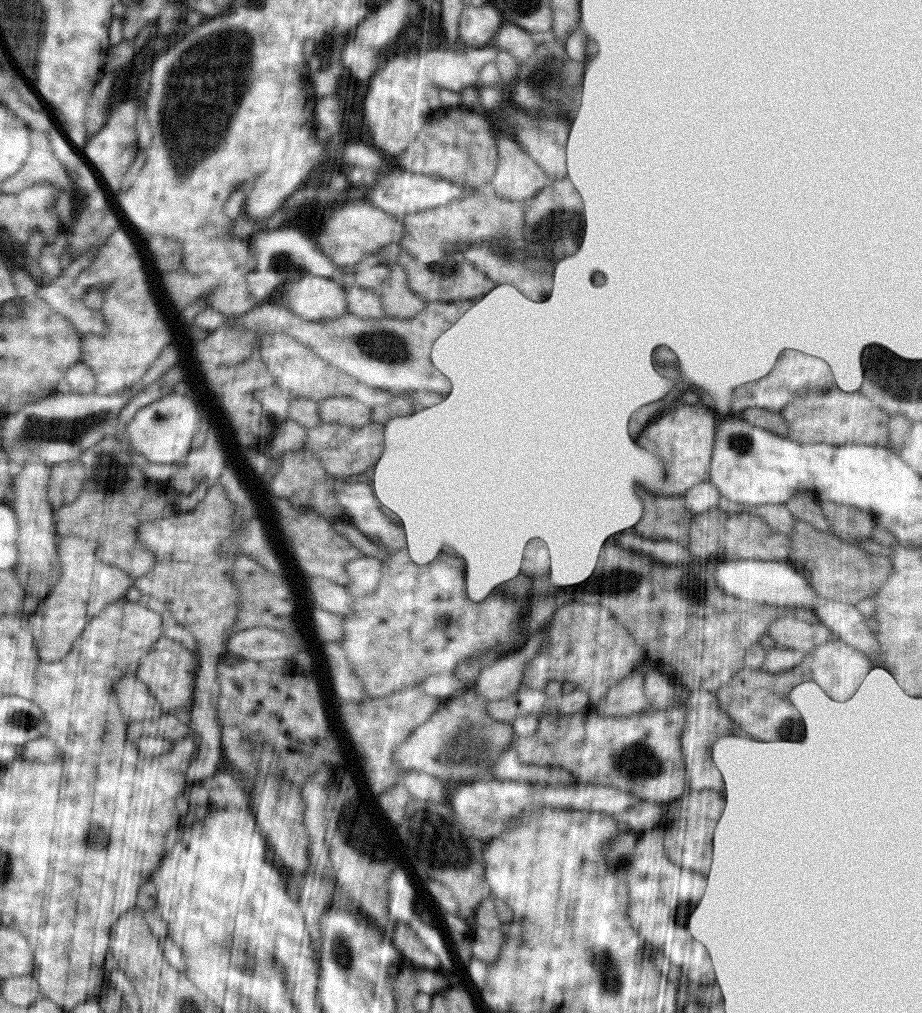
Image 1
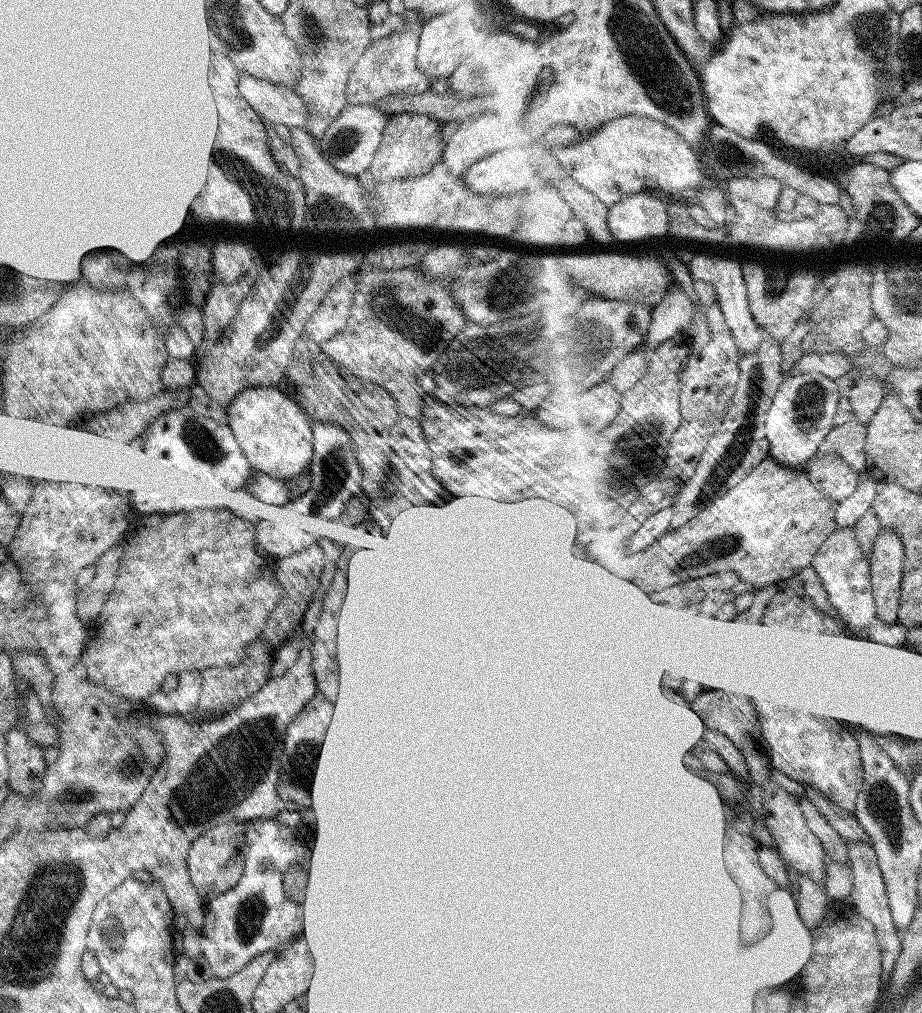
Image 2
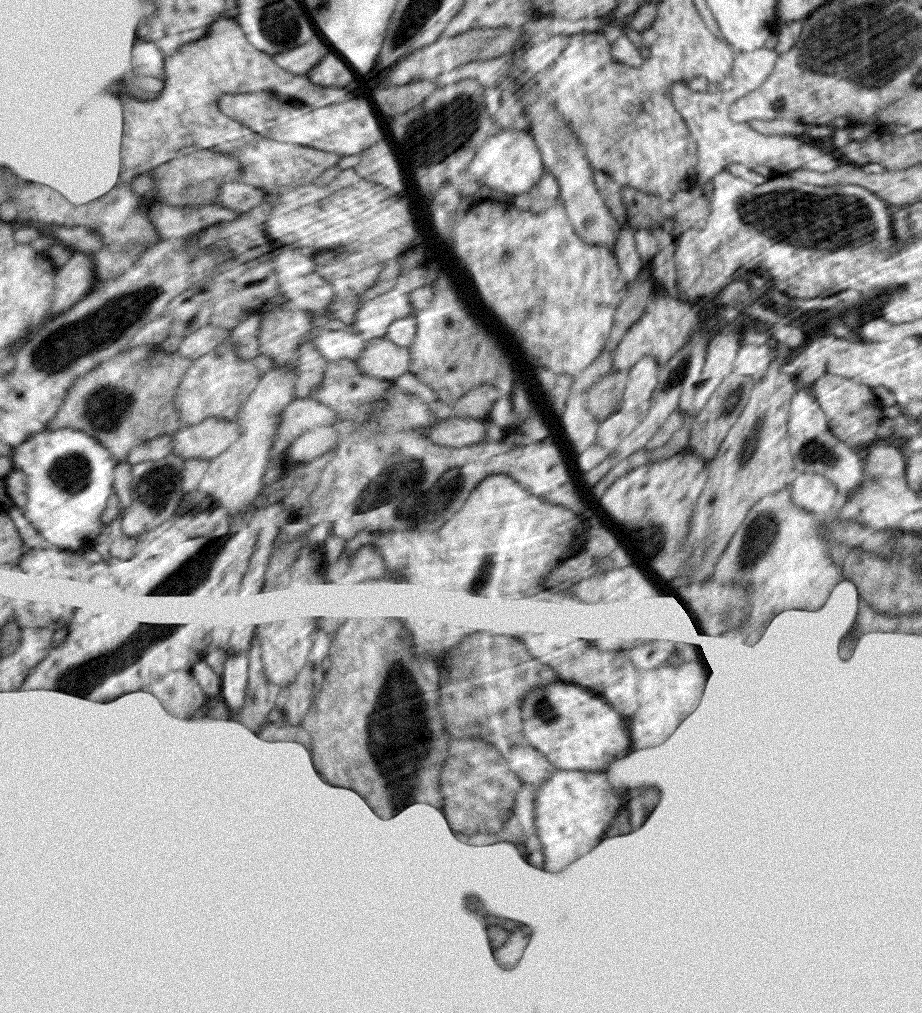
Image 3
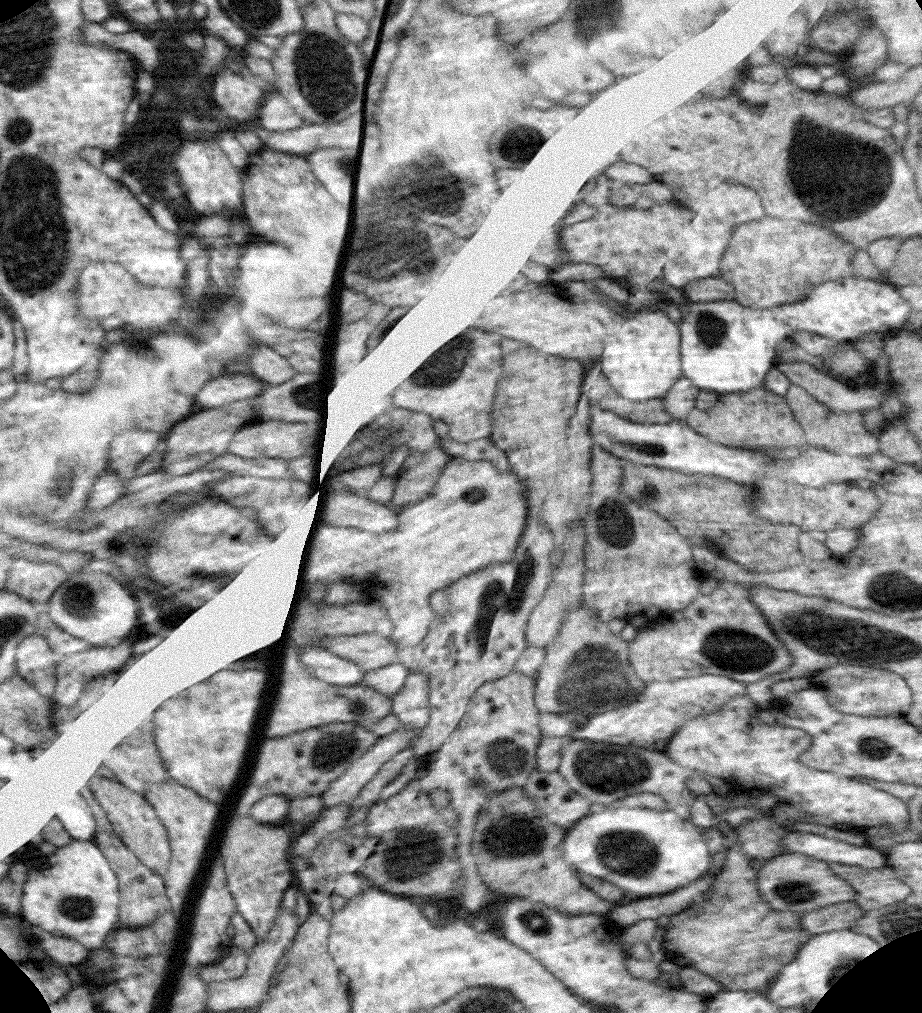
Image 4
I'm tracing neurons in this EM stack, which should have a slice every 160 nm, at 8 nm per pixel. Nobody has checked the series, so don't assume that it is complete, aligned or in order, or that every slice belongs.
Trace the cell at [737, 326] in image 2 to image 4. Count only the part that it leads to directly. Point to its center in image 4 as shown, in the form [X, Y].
[131, 447]

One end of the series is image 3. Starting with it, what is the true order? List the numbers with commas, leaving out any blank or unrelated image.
3, 1, 4, 2

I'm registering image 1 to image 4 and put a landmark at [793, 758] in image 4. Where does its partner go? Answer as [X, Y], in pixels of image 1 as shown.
[604, 910]

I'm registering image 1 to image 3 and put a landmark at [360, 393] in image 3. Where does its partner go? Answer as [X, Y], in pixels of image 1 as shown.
[395, 638]

